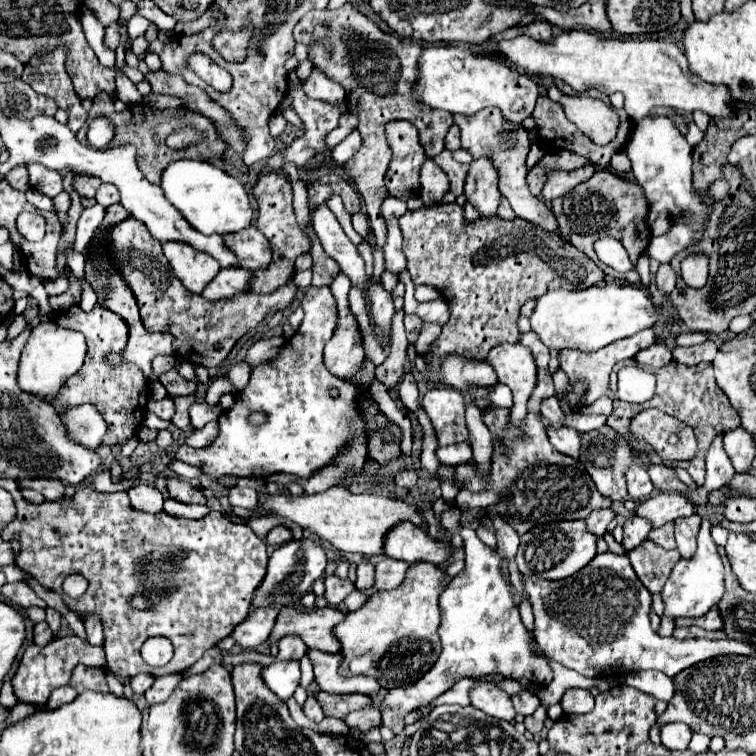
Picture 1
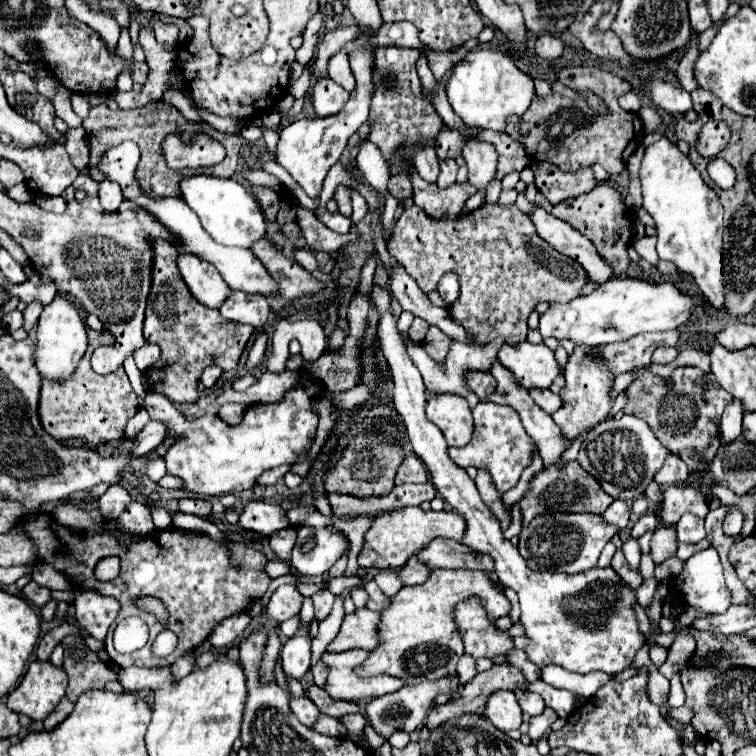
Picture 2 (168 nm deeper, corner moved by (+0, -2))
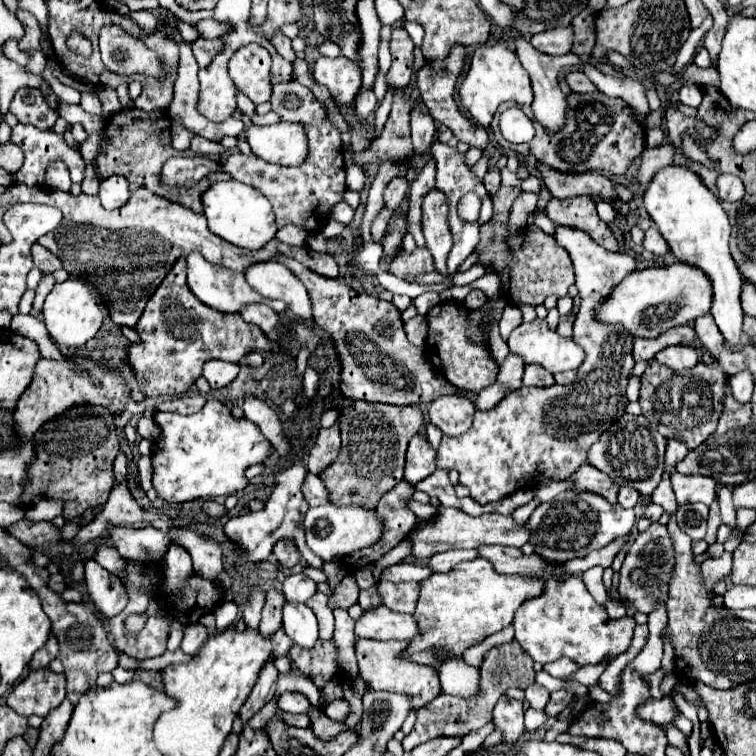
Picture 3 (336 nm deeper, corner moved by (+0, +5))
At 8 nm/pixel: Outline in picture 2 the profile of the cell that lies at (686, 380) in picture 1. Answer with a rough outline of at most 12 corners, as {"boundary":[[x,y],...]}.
{"boundary":[[650,370],[626,388],[640,416],[690,470],[706,468],[734,400],[710,372]]}

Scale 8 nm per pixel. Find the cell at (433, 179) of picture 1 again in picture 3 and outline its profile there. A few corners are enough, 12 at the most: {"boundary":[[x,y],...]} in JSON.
{"boundary":[[424,103],[410,111],[412,145],[426,153],[434,143],[436,123]]}

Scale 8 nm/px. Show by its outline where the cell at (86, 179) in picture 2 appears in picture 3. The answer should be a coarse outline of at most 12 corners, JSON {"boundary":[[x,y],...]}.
{"boundary":[[94,163],[86,165],[82,191],[96,195],[100,187],[100,175]]}

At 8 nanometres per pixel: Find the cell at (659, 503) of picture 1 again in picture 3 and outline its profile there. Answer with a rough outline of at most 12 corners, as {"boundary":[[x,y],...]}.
{"boundary":[[672,473],[678,505],[716,497],[716,479]]}

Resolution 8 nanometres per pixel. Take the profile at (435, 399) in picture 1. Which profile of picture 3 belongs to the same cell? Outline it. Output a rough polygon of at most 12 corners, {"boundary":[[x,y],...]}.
{"boundary":[[446,395],[430,403],[428,419],[456,437],[470,429],[470,399]]}

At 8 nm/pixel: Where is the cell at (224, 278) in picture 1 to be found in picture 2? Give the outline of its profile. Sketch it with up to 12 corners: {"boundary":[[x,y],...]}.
{"boundary":[[236,292],[218,310],[226,320],[264,326],[266,296]]}

